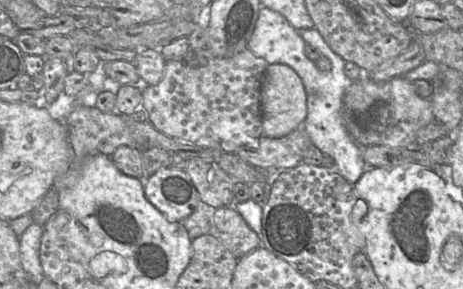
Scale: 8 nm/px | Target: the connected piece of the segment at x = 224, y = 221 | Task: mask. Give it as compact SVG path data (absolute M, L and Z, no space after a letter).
M232 207L215 209L210 233L238 259L261 246L259 237Z

